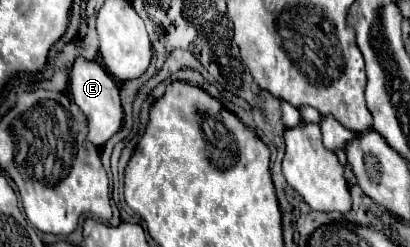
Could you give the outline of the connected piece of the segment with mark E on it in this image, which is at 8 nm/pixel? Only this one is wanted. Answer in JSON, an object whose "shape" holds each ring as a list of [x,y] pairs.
{"shape":[[[76,58],[72,64],[70,72],[70,96],[78,104],[78,108],[84,112],[86,122],[88,122],[88,136],[86,140],[92,142],[94,146],[104,146],[122,126],[122,106],[120,106],[120,96],[118,96],[118,84],[114,78],[98,64],[98,62],[88,62],[84,58]]]}

